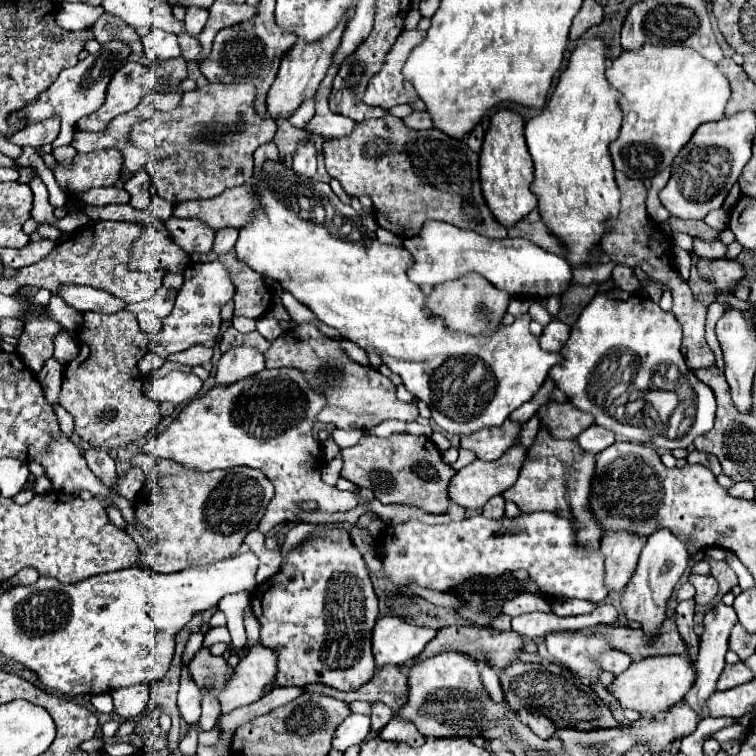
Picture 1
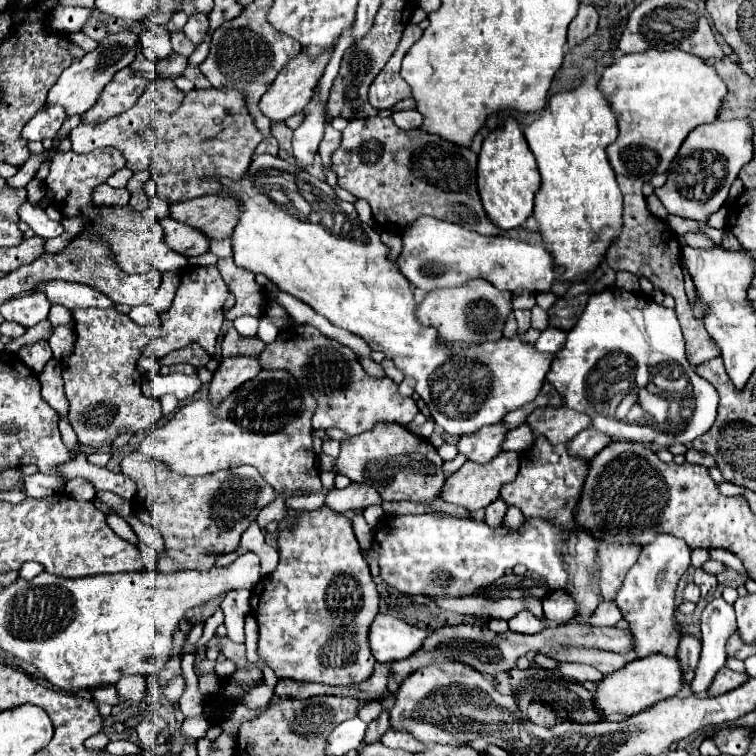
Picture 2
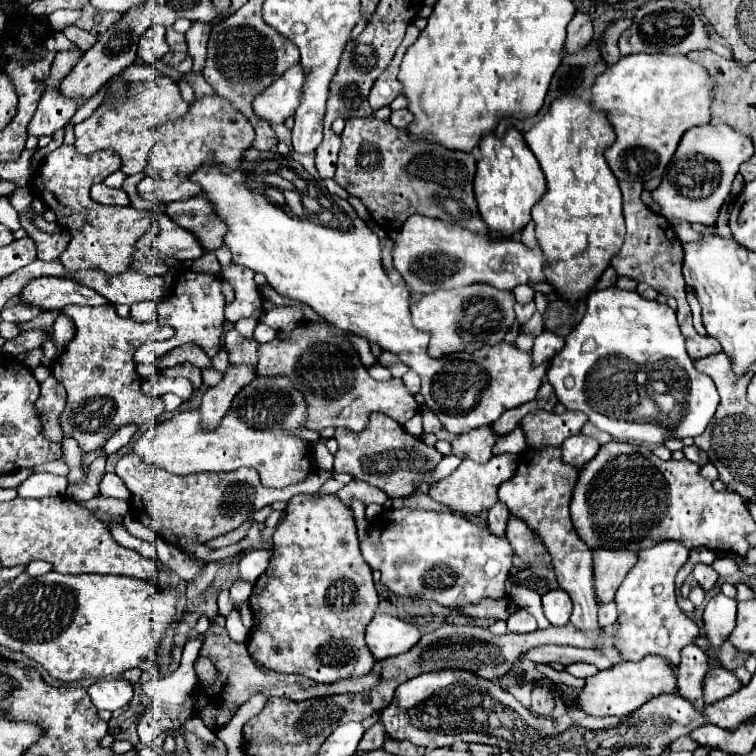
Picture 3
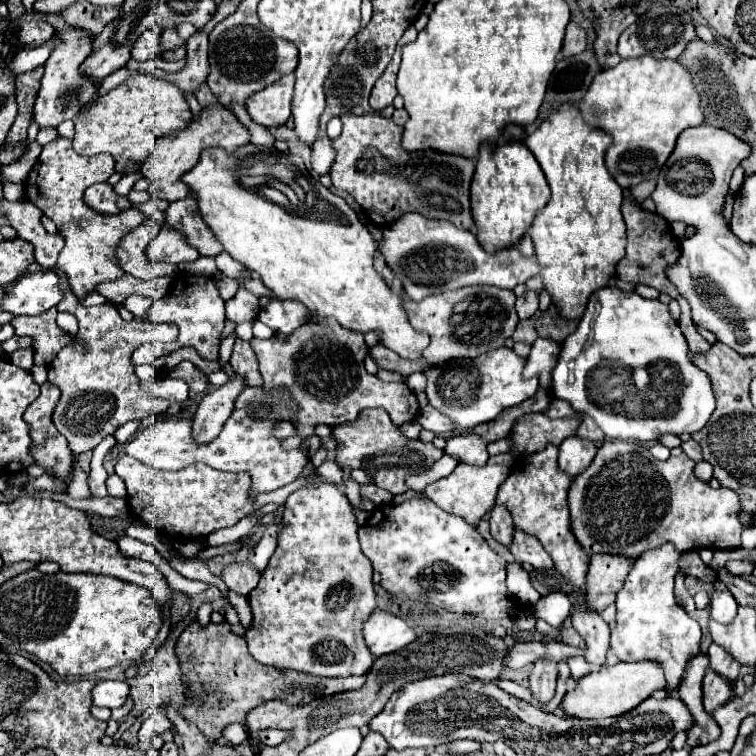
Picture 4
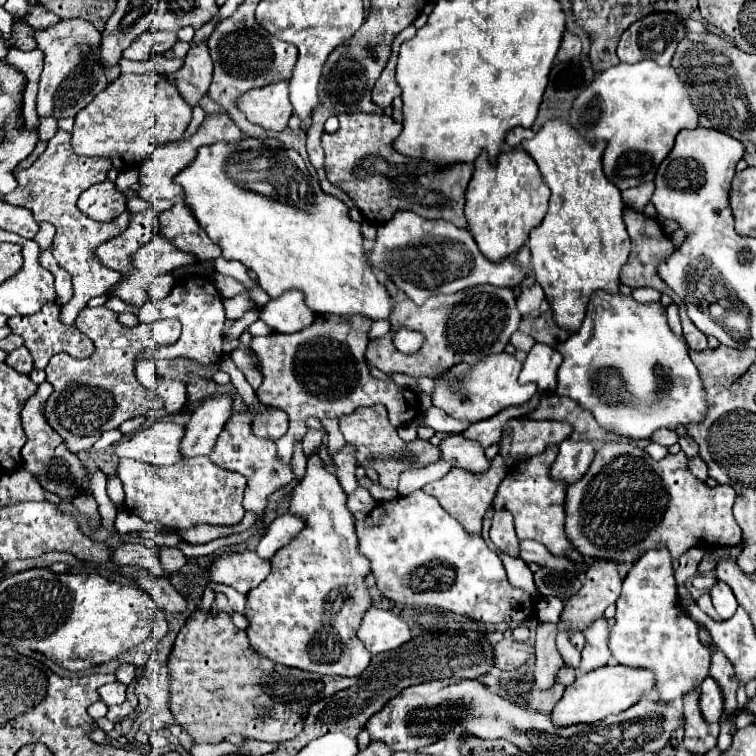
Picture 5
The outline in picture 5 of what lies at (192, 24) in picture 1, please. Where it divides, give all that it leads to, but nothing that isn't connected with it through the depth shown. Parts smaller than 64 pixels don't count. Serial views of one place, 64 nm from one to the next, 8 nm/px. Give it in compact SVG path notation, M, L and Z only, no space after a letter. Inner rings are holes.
M202 42L198 46L192 46L188 56L184 58L184 66L178 72L170 74L168 80L178 88L180 96L190 106L198 106L212 80L212 58L206 44Z

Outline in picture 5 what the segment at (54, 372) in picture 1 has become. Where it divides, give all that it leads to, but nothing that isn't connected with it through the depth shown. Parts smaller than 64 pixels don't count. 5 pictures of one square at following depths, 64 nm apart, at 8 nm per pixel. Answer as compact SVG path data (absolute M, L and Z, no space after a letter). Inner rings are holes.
M42 382L42 384L38 384L38 390L34 392L34 396L30 396L30 400L26 402L26 406L22 410L22 416L24 416L22 428L24 428L28 442L24 444L24 448L20 452L24 456L24 468L40 482L42 488L60 496L62 500L72 500L84 492L90 492L90 478L88 478L88 472L86 472L84 464L80 462L80 458L66 448L64 440L44 420L42 408L50 394L52 394L52 386L48 382Z

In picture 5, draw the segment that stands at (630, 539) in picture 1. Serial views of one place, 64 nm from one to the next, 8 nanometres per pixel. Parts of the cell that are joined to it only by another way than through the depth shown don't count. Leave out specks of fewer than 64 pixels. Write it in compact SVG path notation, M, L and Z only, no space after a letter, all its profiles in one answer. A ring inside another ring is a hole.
M594 560L586 572L586 582L576 596L564 602L560 620L568 622L570 632L582 632L592 620L602 618L604 610L620 596L622 576L616 562Z

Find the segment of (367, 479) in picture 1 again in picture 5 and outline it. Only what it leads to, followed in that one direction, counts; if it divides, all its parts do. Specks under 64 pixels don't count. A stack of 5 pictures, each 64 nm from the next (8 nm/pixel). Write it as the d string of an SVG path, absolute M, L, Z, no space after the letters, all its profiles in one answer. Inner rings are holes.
M382 404L368 406L368 408L356 408L356 412L340 418L340 432L344 434L346 442L356 444L356 464L362 468L372 468L378 472L378 482L384 488L396 488L398 476L408 466L428 466L438 460L440 450L424 440L412 440L404 442L396 428L390 424L386 408Z

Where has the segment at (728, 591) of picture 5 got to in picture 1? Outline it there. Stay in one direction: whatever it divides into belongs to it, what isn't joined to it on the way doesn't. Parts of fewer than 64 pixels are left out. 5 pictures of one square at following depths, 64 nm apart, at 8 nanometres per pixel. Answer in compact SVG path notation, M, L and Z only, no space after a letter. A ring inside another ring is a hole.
M716 602L704 614L704 632L700 636L700 654L696 660L696 684L692 684L688 696L684 698L694 710L698 710L702 714L706 714L706 700L708 700L708 696L712 696L716 692L716 680L726 666L724 656L728 650L728 636L730 636L730 630L734 624L736 624L736 612L732 606L726 606L724 602Z

